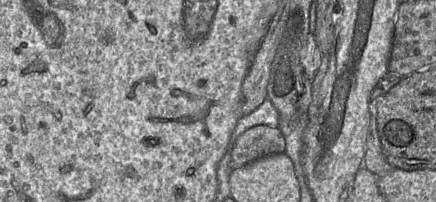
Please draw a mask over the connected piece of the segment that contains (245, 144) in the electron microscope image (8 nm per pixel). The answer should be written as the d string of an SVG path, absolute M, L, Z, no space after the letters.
M265 125L251 127L229 149L231 172L263 157L284 153L285 146L279 129Z

